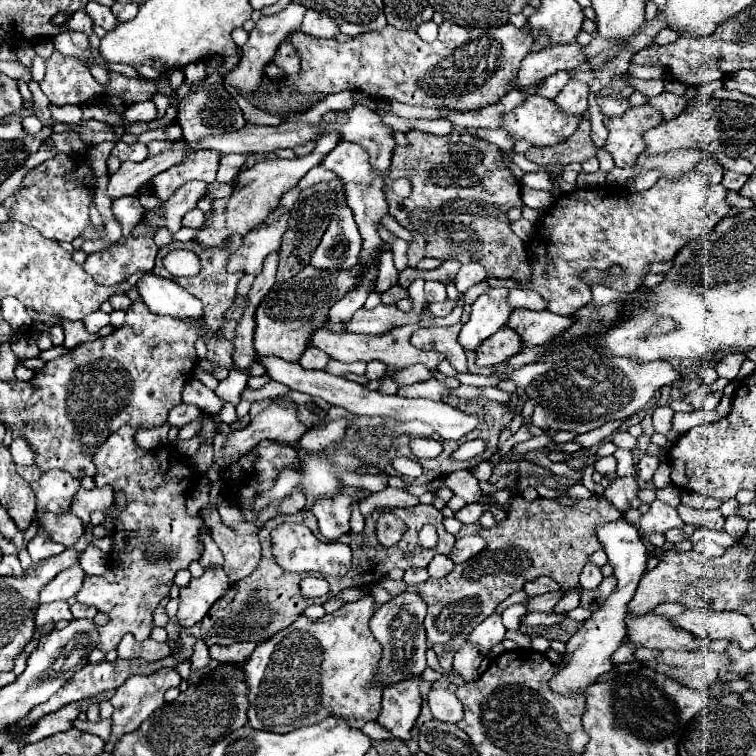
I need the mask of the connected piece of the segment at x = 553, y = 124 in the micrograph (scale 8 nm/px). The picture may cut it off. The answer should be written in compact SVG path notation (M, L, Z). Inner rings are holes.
M528 95L528 99L526 99L520 107L516 107L516 109L512 109L512 111L508 111L508 113L504 113L504 115L500 117L500 129L504 129L504 131L512 137L514 143L518 143L518 141L528 141L528 143L534 145L534 147L546 147L546 145L556 145L556 143L568 139L568 137L576 131L580 119L582 119L582 117L568 117L568 115L564 115L564 113L562 113L550 99L546 99L546 97Z

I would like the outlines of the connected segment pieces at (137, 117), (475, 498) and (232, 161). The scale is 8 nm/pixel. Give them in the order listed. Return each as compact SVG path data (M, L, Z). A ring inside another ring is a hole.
M142 101L142 103L134 103L130 107L126 107L124 111L124 119L134 123L134 121L152 121L156 119L158 109L154 105L154 101Z
M456 471L446 477L446 485L455 494L462 497L466 503L492 502L493 499L481 494L478 479L470 471Z
M222 155L216 181L232 183L232 179L236 177L236 173L244 165L244 161L246 161L246 155Z

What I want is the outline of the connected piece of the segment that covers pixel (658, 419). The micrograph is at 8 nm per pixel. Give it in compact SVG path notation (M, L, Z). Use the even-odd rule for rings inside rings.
M658 407L658 409L654 411L654 415L652 415L654 431L656 431L656 433L666 435L667 451L671 449L678 437L678 435L674 435L674 433L672 433L672 429L670 429L670 427L672 427L672 417L674 417L674 411L672 411L670 407Z

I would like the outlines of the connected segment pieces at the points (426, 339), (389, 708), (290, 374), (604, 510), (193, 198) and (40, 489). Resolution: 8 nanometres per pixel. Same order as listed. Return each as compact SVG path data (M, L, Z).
M456 323L452 327L418 329L412 335L412 345L422 351L438 351L438 353L446 355L446 359L452 363L452 367L458 373L462 373L462 371L468 371L468 368L464 349L456 341L460 329L462 329L462 323Z
M406 679L406 683L394 683L394 687L384 689L382 695L382 717L378 717L378 721L402 741L410 739L410 729L420 713L422 699L418 683L420 679Z
M258 357L258 361L266 367L268 377L288 385L290 389L302 391L310 397L318 397L330 405L338 405L344 407L346 411L354 413L354 415L366 415L366 417L374 417L374 415L382 415L382 417L394 417L394 419L404 419L404 421L412 421L412 419L420 419L424 423L430 423L432 427L436 427L436 433L442 439L462 439L464 435L468 435L470 431L474 431L476 427L482 427L482 417L478 415L470 415L464 413L444 401L432 401L432 399L406 399L400 395L386 395L380 391L370 391L364 385L358 385L346 377L340 375L332 375L326 371L306 371L302 369L298 363L288 363L284 359L278 357Z
M516 495L514 503L505 512L506 519L492 529L492 543L488 543L482 553L466 563L454 565L442 579L430 577L416 585L418 593L428 603L424 629L432 645L446 645L456 635L468 637L470 631L482 623L482 619L492 615L508 595L520 591L526 581L534 581L540 575L556 579L562 589L578 587L578 577L588 555L602 549L596 539L596 527L622 517L622 513L602 495L578 499L570 507L542 497L524 501Z
M190 181L186 185L182 185L174 197L166 203L166 211L164 213L152 213L152 211L146 211L144 213L144 219L150 223L150 225L160 225L160 227L168 227L170 231L178 231L182 227L182 217L192 209L196 207L196 203L206 195L208 191L208 183L202 183L202 181Z
M50 469L42 473L38 481L30 483L30 487L36 493L36 511L66 513L70 509L72 497L80 489L80 481L66 471Z

